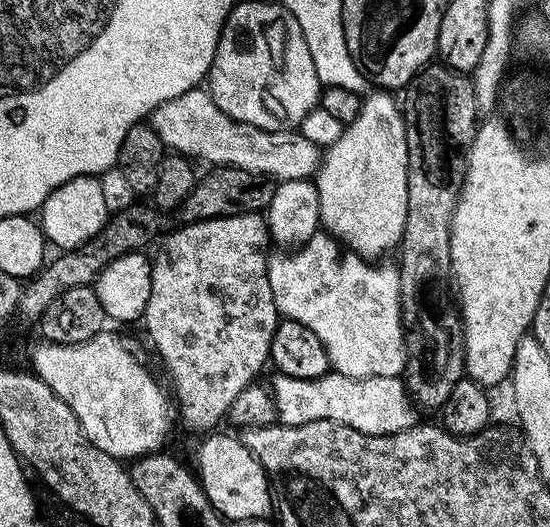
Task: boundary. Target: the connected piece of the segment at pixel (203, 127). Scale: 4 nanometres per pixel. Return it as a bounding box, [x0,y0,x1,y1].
[149,86,323,182]

